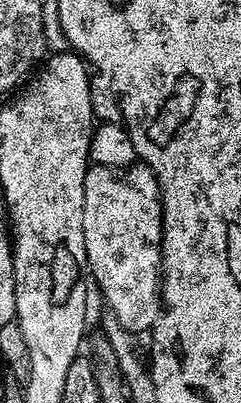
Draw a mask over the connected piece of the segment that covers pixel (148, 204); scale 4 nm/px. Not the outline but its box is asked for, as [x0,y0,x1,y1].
[85,165,163,332]

